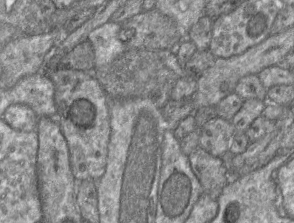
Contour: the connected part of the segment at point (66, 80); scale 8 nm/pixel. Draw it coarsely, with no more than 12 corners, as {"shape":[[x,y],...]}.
{"shape":[[59,67],[57,121],[77,182],[99,181],[109,97],[92,72]]}

